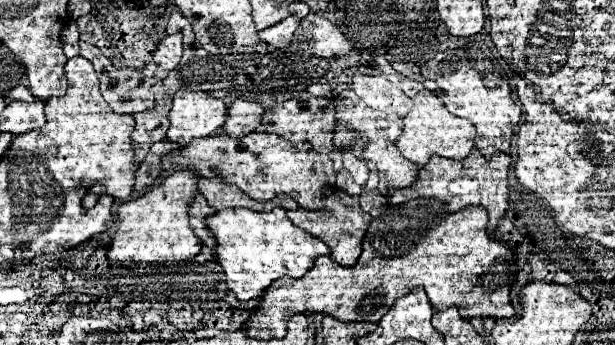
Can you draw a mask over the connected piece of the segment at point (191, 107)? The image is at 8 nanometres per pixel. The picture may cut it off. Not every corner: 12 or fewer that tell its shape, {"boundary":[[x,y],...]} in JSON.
{"boundary":[[177,91],[167,139],[187,145],[223,127],[227,105]]}

